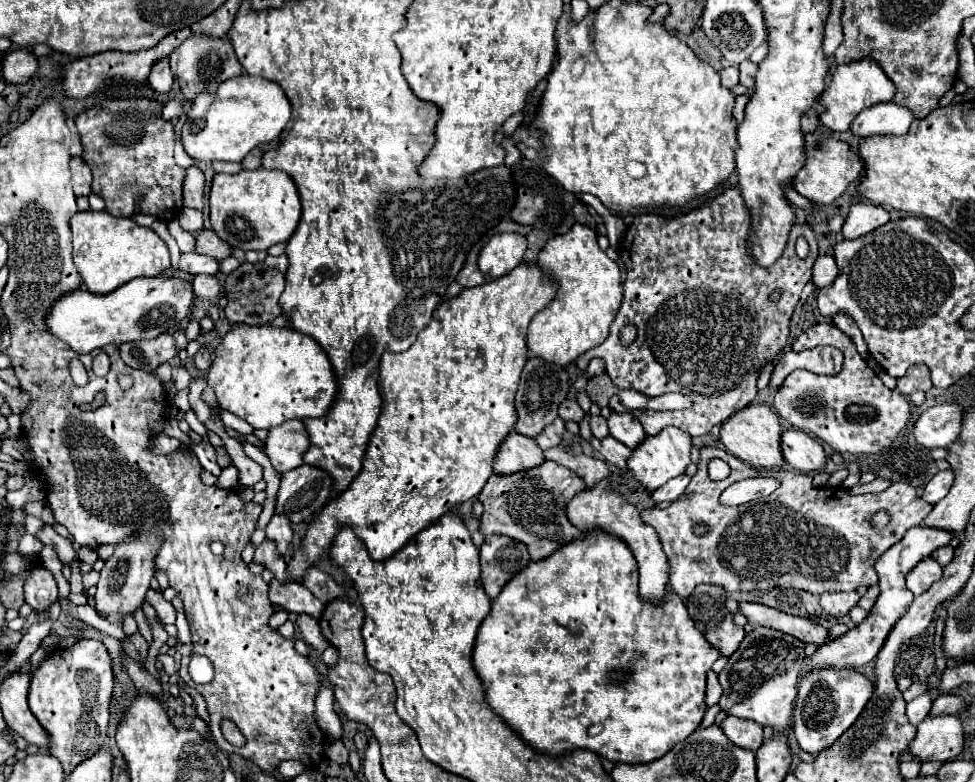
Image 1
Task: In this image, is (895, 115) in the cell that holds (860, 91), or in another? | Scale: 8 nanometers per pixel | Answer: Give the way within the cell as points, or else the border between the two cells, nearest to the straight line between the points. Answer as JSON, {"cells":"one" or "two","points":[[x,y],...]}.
{"cells":"two","points":[[849,130],[850,124],[852,124],[855,117],[864,108],[893,101]]}

